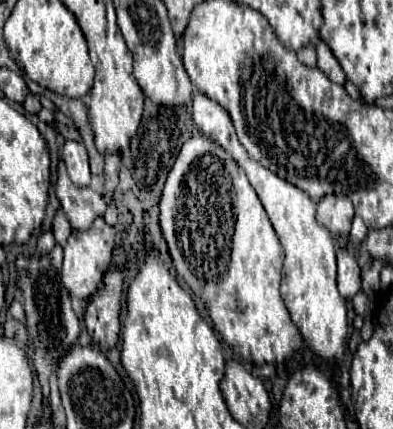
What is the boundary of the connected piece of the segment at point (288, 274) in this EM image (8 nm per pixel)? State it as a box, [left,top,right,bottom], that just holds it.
[194,94,348,366]

